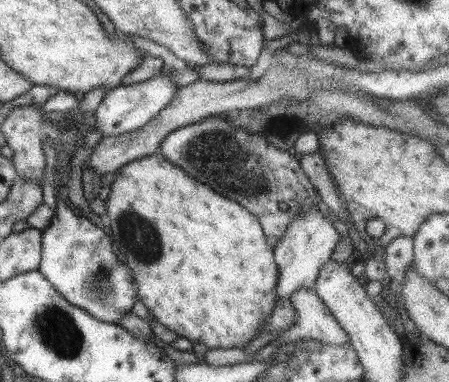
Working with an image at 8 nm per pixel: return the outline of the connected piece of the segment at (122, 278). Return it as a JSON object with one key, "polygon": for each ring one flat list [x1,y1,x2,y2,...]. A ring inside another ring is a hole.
{"polygon":[[62,148,56,150,57,183,55,183,55,209,45,229,41,230,41,250,38,271,53,289,71,305,83,309,103,321,118,324,119,319,130,313,135,301,133,278,127,266,119,259,108,235,83,216,73,214,66,198,65,183,69,178,69,158]]}

